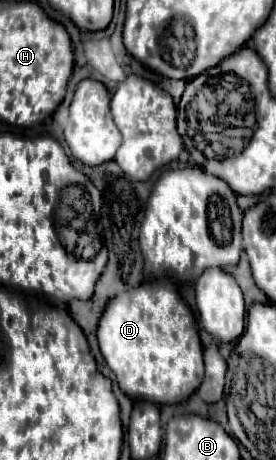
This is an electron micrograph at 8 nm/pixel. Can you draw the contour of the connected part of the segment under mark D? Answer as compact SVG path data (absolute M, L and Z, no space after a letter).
M169 279L143 283L111 299L99 321L97 339L107 367L117 377L119 389L131 399L145 399L155 405L173 405L189 399L189 395L195 393L195 389L201 385L203 347L199 341L195 317Z

